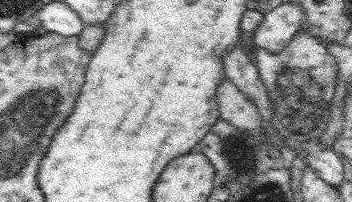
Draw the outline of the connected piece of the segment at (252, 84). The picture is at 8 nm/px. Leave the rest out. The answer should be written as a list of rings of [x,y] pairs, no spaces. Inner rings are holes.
[[[236,45],[234,49],[226,51],[222,63],[226,78],[236,85],[251,103],[254,103],[261,118],[266,119],[267,122],[272,122],[272,103],[267,88],[258,74],[256,64],[252,63],[246,52],[239,45]]]

